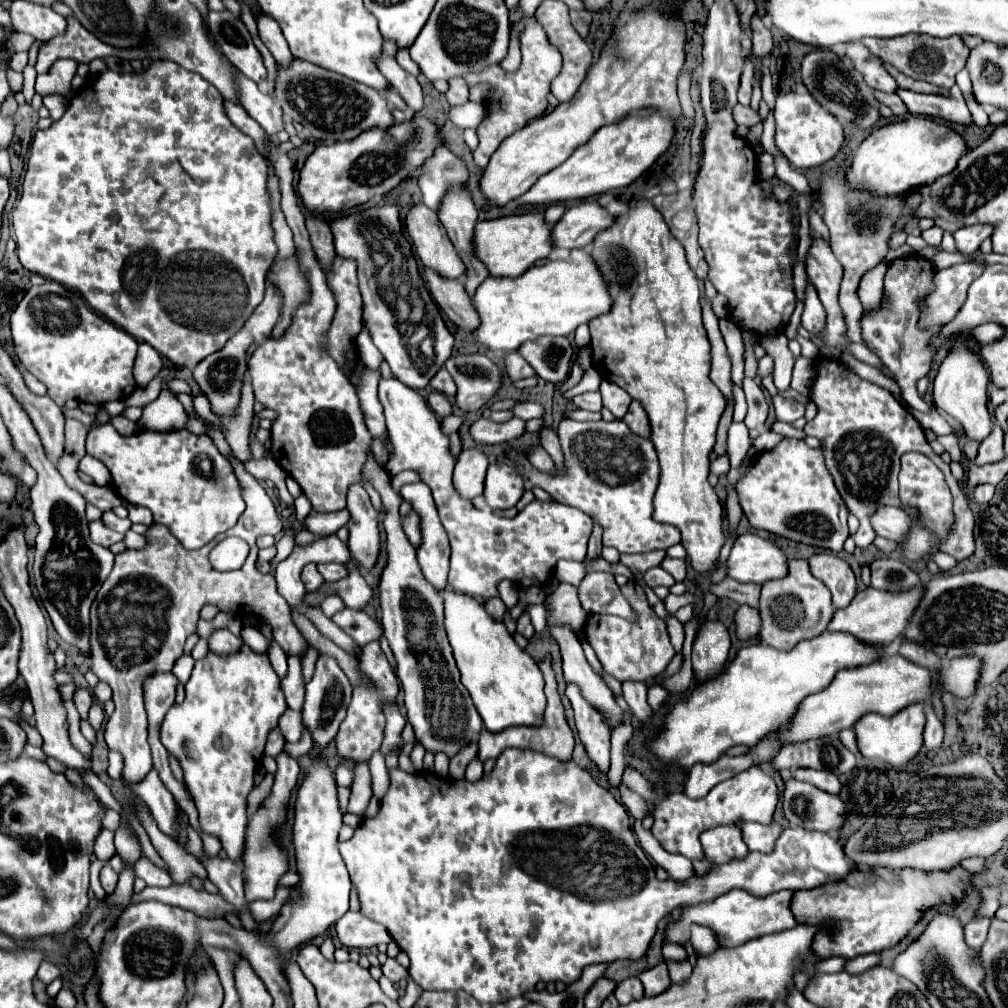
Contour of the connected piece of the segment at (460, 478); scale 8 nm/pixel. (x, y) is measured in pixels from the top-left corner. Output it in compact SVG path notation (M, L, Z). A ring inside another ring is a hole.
M478 448L462 450L454 468L454 486L464 498L476 498L484 492L484 476L488 470L488 458Z

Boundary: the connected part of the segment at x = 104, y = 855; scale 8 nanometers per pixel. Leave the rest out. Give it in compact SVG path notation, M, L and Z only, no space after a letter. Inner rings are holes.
M102 828L100 834L94 840L94 854L96 854L96 858L106 862L106 860L110 860L114 856L114 852L116 852L114 850L114 832Z

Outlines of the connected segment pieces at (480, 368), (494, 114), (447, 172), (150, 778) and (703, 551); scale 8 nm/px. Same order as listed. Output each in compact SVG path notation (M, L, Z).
M484 354L452 356L446 360L444 366L458 386L456 404L464 412L482 408L502 384L500 370Z
M534 16L526 20L526 30L520 34L520 48L522 48L522 66L520 66L518 72L508 74L500 66L488 66L486 70L482 70L478 74L470 74L470 76L464 78L470 86L486 82L494 88L492 94L488 96L488 100L486 100L488 118L476 130L480 144L474 152L474 164L482 170L488 166L490 156L496 152L496 148L502 144L504 138L508 138L516 130L524 128L530 120L542 116L542 112L548 106L546 96L550 92L550 82L562 68L560 52L548 42L544 30L540 28L540 24L536 24Z
M438 148L434 152L434 156L424 162L424 174L418 178L418 184L424 194L424 204L428 208L434 208L434 212L438 212L440 196L444 196L444 192L448 192L448 184L468 184L468 168L466 168L464 160L454 156L448 148Z
M152 768L140 784L134 784L130 788L130 792L144 800L144 804L150 808L158 828L166 836L176 840L176 800L162 784L158 772Z
M650 200L634 202L626 214L618 216L610 228L596 236L590 250L600 272L610 284L614 300L608 314L590 322L592 366L604 380L624 388L646 410L652 426L652 444L660 460L660 484L654 496L652 518L680 530L680 544L686 548L686 560L694 572L710 572L716 568L720 548L724 546L724 530L722 506L708 482L708 456L716 442L716 428L726 408L726 400L708 376L710 342L702 326L698 278L686 260L684 246L670 234L662 214Z

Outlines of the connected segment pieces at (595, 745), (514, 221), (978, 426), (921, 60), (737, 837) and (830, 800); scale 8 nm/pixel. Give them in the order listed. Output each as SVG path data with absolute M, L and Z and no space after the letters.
M568 684L566 696L572 702L578 738L582 740L590 760L598 766L598 770L602 774L608 774L608 770L610 770L610 732L608 732L608 726L604 724L604 720L600 720L600 714L582 698L576 684Z
M544 212L500 216L494 220L480 220L476 224L474 246L478 258L488 266L492 276L520 276L534 262L544 260L552 254L554 246L550 240L550 224L546 224Z
M954 340L950 354L942 362L938 376L934 380L934 402L938 408L948 412L962 424L968 440L982 442L992 432L992 416L988 410L988 394L986 394L988 380L990 380L988 372L982 366L980 358L962 340Z
M908 34L908 36L900 36L900 38L864 38L862 40L876 56L880 56L884 62L892 64L896 70L900 70L902 74L914 78L914 80L926 80L930 84L942 86L942 88L952 88L954 86L954 78L956 74L964 68L966 58L968 58L968 48L964 46L962 38L952 36L952 38L932 38L932 36L916 36L916 34Z
M718 826L718 828L706 830L700 836L700 842L704 848L704 858L694 862L696 876L704 876L708 868L726 864L736 858L744 858L748 854L748 848L744 846L738 826Z
M794 778L784 784L782 806L790 826L806 830L830 832L838 830L846 820L846 806L838 796Z

